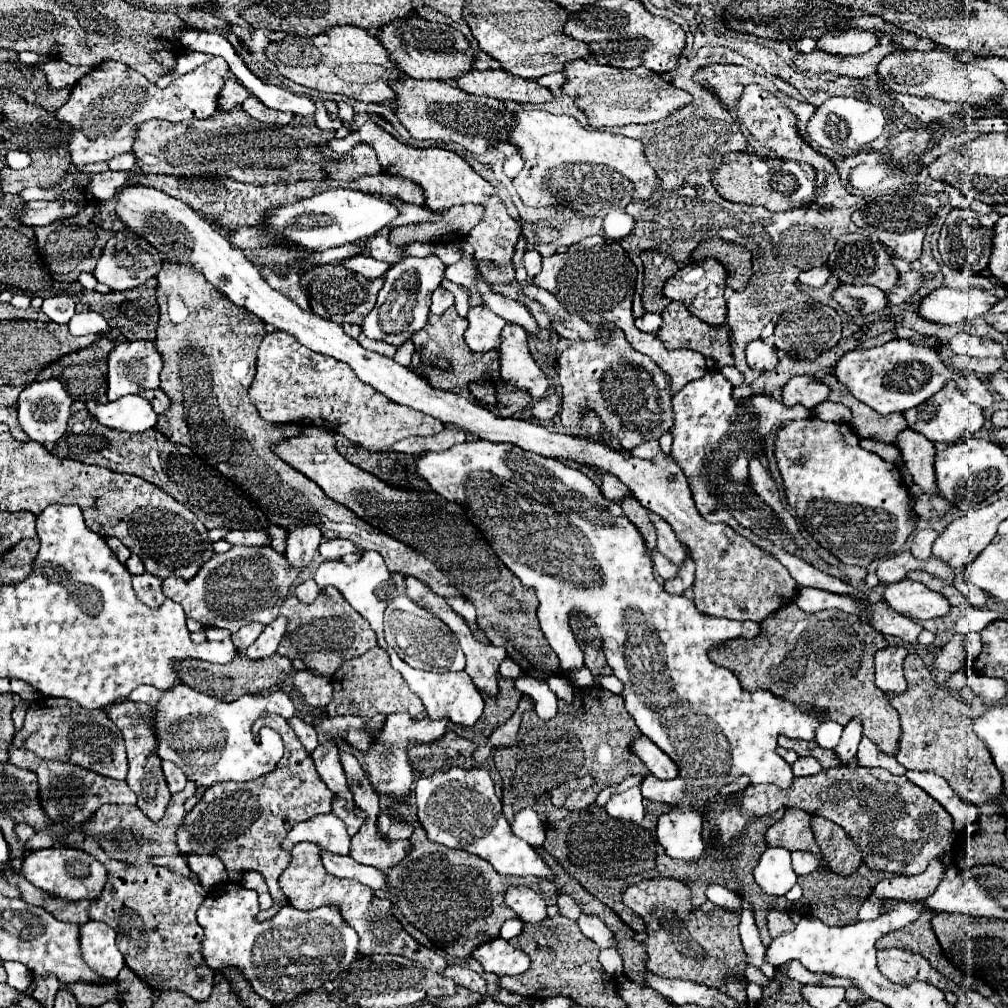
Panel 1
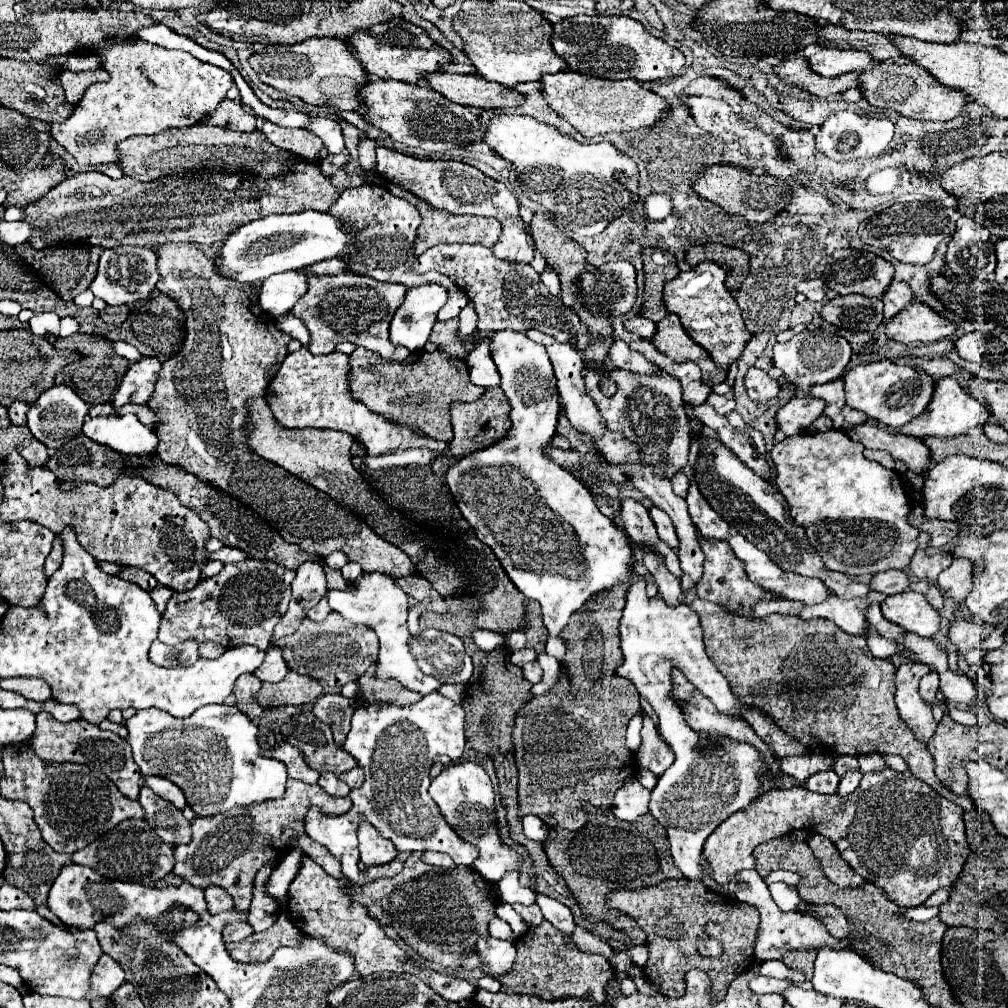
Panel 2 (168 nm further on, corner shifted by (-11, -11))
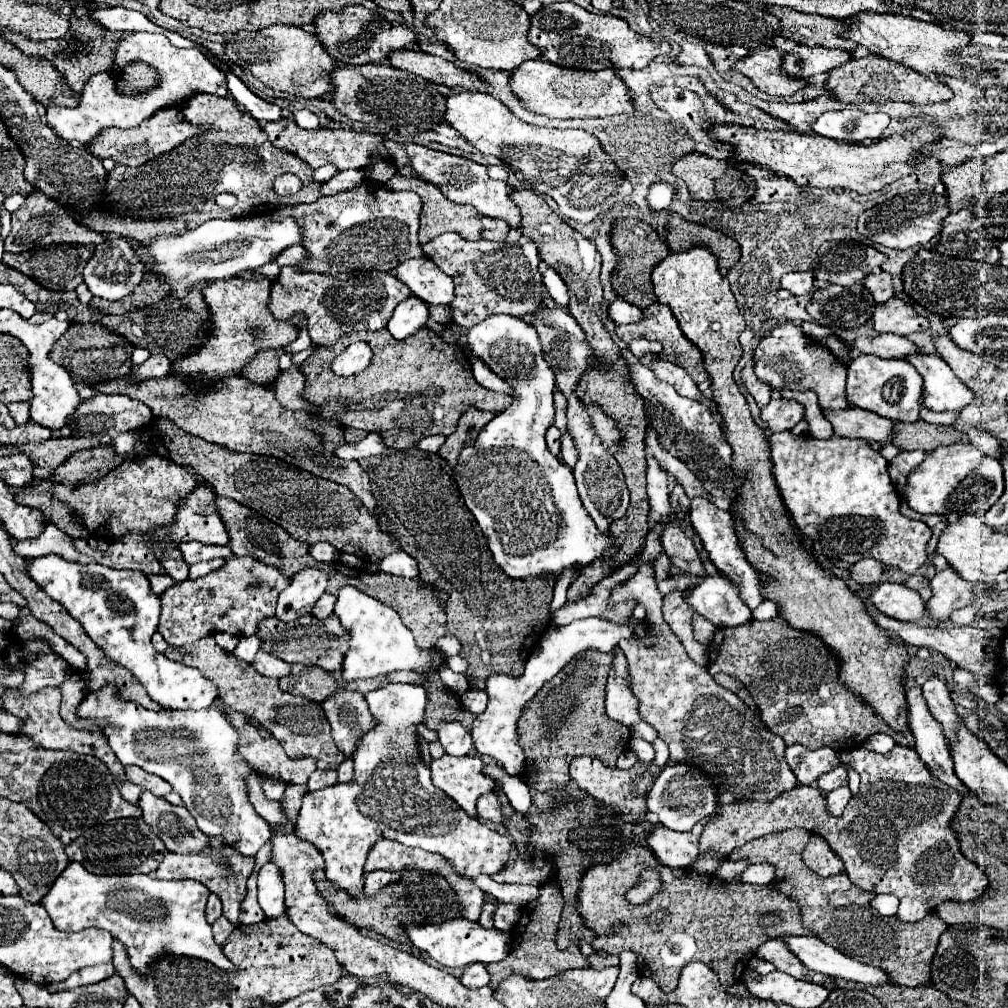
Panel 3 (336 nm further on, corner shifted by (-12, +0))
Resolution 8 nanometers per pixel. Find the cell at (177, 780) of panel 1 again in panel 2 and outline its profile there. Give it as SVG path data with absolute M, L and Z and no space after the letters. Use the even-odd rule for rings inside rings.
M146 776L144 782L142 782L142 786L150 788L156 796L160 796L162 800L168 800L168 802L174 804L176 808L188 806L184 794L180 792L180 788L176 788L176 784L172 784L170 780L164 780L164 778L160 778L160 776Z

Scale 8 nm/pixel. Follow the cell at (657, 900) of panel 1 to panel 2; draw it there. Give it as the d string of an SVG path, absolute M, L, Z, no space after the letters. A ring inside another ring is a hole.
M664 880L654 886L644 886L638 890L614 890L608 896L608 906L634 918L640 928L646 932L646 946L648 946L648 962L642 968L646 980L660 986L660 992L668 998L680 998L684 994L684 974L690 968L702 968L712 982L714 1000L722 1000L730 986L730 980L740 976L742 972L750 970L754 962L754 934L760 922L760 912L752 904L732 902L694 880Z

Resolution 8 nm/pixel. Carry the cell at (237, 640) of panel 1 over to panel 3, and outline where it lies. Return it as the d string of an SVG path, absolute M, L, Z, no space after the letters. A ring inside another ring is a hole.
M305 567L297 573L289 587L281 591L277 603L277 619L281 621L295 621L309 613L317 599L325 593L327 587L327 573L317 567Z

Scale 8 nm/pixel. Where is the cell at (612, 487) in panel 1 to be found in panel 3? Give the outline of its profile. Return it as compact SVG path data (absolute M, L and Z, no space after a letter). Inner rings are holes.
M667 523L661 531L661 545L675 569L689 575L703 575L703 565L697 555L697 549L681 527Z

